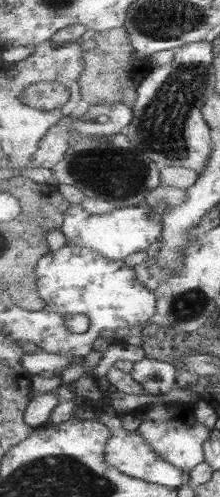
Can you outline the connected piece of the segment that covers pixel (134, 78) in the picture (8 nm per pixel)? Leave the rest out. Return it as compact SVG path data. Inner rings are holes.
M125 27L100 32L94 36L94 42L96 47L86 52L84 70L78 80L85 105L124 101L133 107L137 102L139 86L153 68L151 61L148 57L138 56Z

